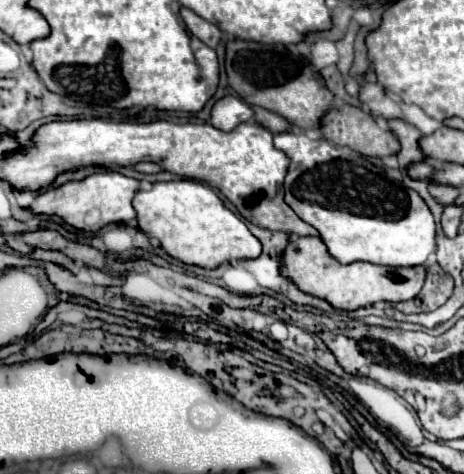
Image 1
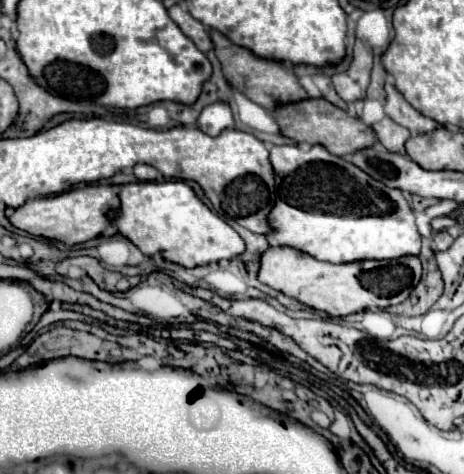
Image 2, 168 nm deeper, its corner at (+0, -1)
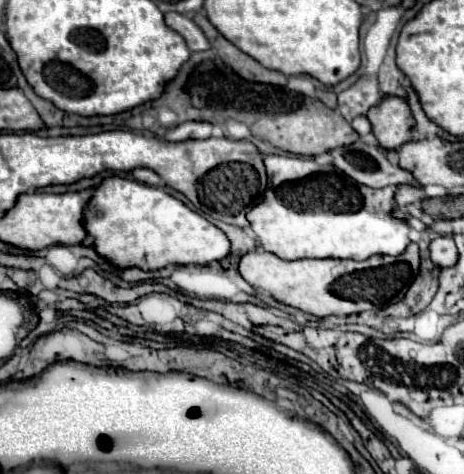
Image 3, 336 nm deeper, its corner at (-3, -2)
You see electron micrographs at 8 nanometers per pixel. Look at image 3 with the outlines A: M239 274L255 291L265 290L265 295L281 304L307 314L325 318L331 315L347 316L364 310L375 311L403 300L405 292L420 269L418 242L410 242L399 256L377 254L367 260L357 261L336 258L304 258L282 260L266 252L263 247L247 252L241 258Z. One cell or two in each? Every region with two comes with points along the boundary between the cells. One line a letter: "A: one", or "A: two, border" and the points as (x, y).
A: one

